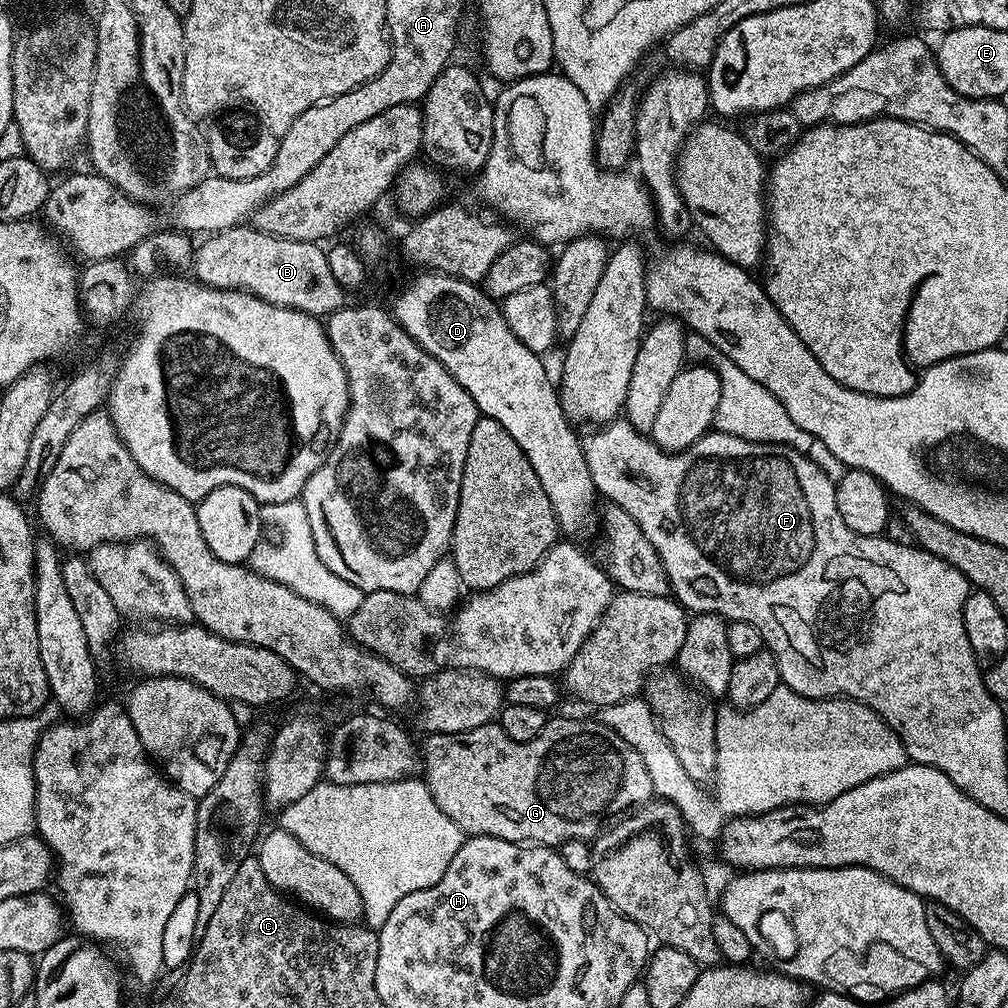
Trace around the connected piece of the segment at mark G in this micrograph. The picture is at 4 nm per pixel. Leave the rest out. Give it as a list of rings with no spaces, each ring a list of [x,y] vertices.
[[[596,718],[549,719],[542,734],[530,738],[530,742],[514,742],[496,722],[461,733],[433,732],[423,738],[424,745],[421,743],[418,748],[423,782],[434,802],[438,802],[438,810],[468,836],[502,838],[506,842],[532,846],[559,846],[567,840],[592,842],[605,827],[604,820],[643,806],[654,796],[650,774],[638,752]]]

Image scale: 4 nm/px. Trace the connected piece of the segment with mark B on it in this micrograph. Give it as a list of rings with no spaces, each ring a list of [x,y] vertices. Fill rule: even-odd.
[[[251,226],[227,228],[225,232],[209,235],[205,240],[208,241],[201,248],[199,245],[195,249],[190,272],[193,272],[191,275],[199,283],[206,284],[209,288],[232,288],[236,292],[248,292],[271,304],[277,304],[283,308],[293,308],[321,318],[327,318],[339,308],[345,307],[346,290],[334,278],[334,273],[330,270],[328,253],[319,243],[271,236]]]

